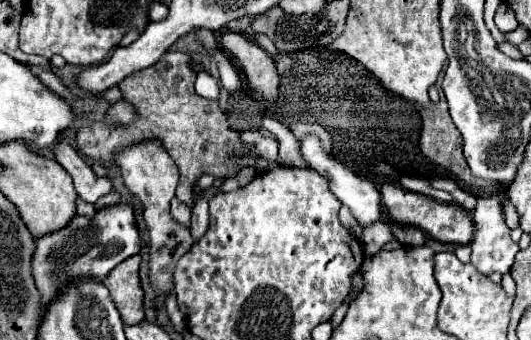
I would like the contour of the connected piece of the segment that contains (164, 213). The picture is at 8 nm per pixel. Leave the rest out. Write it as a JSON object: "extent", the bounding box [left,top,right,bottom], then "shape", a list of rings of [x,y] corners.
{"extent":[115,141,193,295],"shape":[[[143,141],[135,147],[127,147],[115,157],[115,161],[123,173],[125,185],[131,191],[133,199],[137,199],[143,207],[143,219],[149,231],[149,281],[153,289],[159,289],[159,293],[167,295],[173,289],[173,271],[177,261],[193,245],[189,225],[175,221],[169,211],[169,203],[175,197],[175,189],[179,183],[179,169],[159,141]]]}

